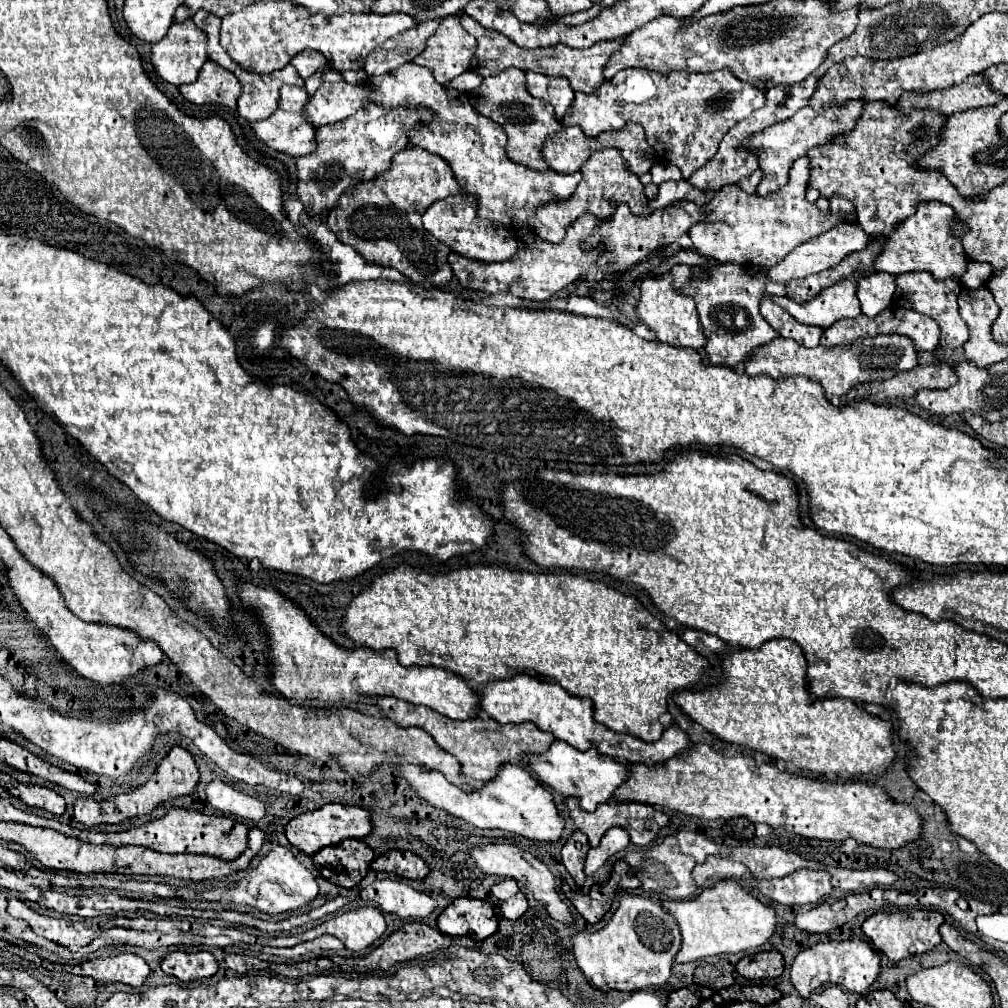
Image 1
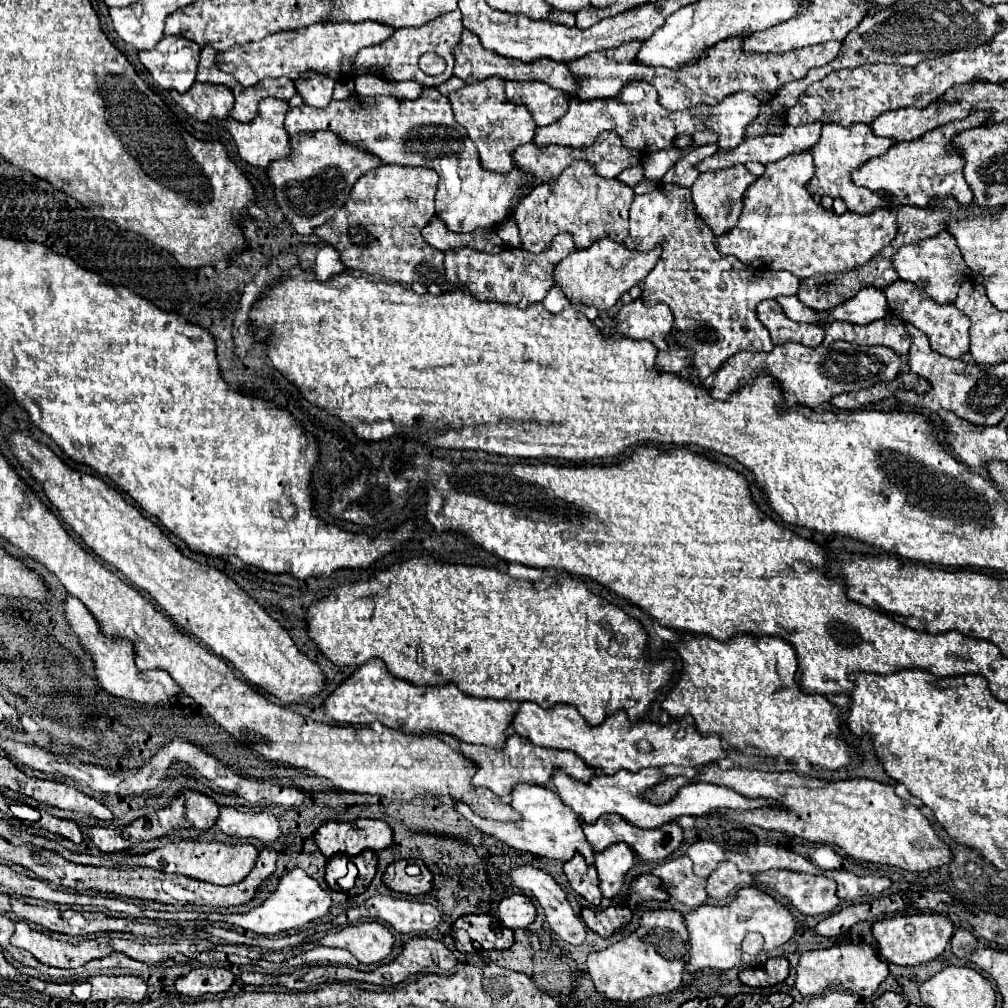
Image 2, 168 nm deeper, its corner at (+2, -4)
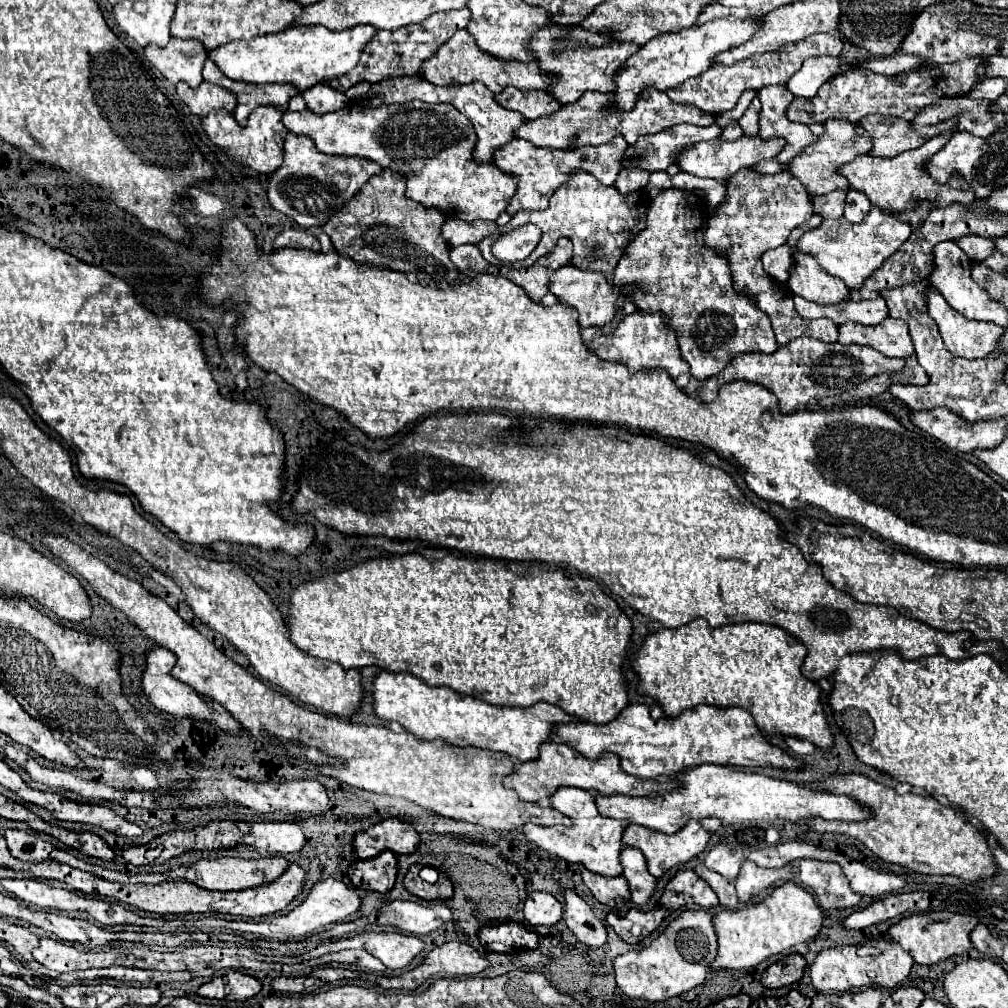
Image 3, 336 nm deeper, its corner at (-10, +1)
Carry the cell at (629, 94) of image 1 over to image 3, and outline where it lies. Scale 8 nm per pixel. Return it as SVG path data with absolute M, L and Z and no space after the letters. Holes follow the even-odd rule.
M647 87L641 93L641 97L637 97L633 111L613 109L613 99L615 99L615 95L611 95L611 93L589 91L589 93L581 95L573 105L565 105L553 115L525 121L517 129L517 137L527 139L529 143L533 143L537 147L551 147L551 149L569 149L571 145L573 147L603 145L603 143L611 141L615 135L623 135L625 141L629 145L633 145L639 137L649 135L649 133L659 133L673 125L689 123L704 127L715 122L713 115L701 111L697 107L673 103L663 91L657 91L655 87Z

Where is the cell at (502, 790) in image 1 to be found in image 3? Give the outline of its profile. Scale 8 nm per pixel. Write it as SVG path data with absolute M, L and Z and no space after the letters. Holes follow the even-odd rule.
M559 787L551 797L553 809L561 811L569 819L573 819L571 827L555 825L555 827L541 827L527 823L523 827L523 835L533 841L537 847L549 851L551 855L557 855L569 863L583 863L589 871L615 877L621 875L621 863L619 863L619 851L621 851L621 833L625 829L625 821L601 817L595 807L595 797L585 789L573 789L573 787Z

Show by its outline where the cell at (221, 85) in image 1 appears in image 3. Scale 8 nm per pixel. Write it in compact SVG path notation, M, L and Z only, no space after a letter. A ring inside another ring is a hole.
M205 81L197 89L191 89L187 83L177 83L177 93L185 101L185 105L199 117L205 117L213 109L233 111L233 107L237 105L237 97L231 91Z

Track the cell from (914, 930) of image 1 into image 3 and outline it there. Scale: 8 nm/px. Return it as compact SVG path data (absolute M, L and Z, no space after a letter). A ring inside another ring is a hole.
M929 911L929 913L915 913L911 917L901 919L899 923L889 927L889 935L901 943L909 955L913 955L915 963L921 965L933 965L939 961L945 961L947 957L967 953L971 947L969 933L977 925L977 917L971 915L961 915L961 913L951 913L951 911Z

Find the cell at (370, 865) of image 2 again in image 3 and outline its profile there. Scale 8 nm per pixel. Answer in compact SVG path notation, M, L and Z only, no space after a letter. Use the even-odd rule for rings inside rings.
M381 851L373 859L357 859L349 865L347 875L357 889L387 893L395 883L397 857L391 851Z

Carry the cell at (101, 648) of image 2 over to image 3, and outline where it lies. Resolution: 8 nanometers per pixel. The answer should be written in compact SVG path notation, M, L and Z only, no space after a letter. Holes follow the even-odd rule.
M153 645L147 653L145 653L145 669L143 669L143 675L141 675L141 691L143 695L159 709L159 711L165 711L165 713L171 713L175 717L193 717L193 719L203 719L203 721L217 721L217 725L229 733L237 733L241 727L239 723L213 699L209 697L203 697L199 695L193 687L181 683L179 679L171 677L171 667L175 665L175 655L165 649L165 647L159 647L159 645Z

